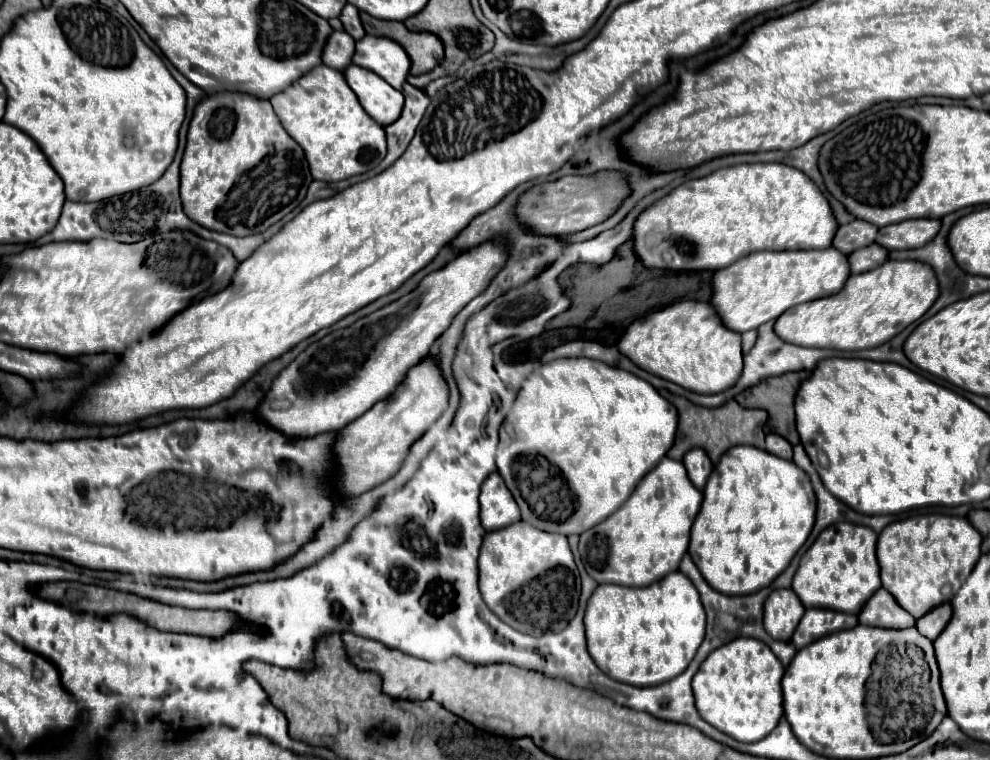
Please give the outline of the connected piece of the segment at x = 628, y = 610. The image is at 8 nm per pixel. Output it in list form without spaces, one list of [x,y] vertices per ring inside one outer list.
[[[672,572],[644,588],[600,584],[588,600],[584,624],[588,652],[606,676],[632,686],[654,686],[676,678],[692,662],[706,634],[706,612],[690,578]]]

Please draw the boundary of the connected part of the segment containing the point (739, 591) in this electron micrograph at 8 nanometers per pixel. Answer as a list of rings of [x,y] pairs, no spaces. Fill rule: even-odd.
[[[734,446],[714,466],[706,482],[702,508],[692,524],[688,552],[714,590],[730,596],[754,594],[768,588],[788,568],[794,554],[808,540],[814,520],[816,494],[804,470],[794,466],[794,462],[782,460],[754,446]]]

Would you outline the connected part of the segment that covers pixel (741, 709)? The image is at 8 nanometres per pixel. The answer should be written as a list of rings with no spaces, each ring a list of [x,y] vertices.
[[[736,638],[702,662],[692,680],[692,692],[700,716],[716,730],[738,742],[758,742],[768,736],[782,718],[780,680],[784,666],[772,650],[756,638]]]

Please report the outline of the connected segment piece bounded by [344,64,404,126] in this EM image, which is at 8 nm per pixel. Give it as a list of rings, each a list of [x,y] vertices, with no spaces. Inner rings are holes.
[[[350,64],[344,76],[348,86],[356,92],[362,108],[380,126],[388,126],[400,116],[404,106],[404,96],[398,90],[394,90],[386,80],[378,78],[378,74]]]

